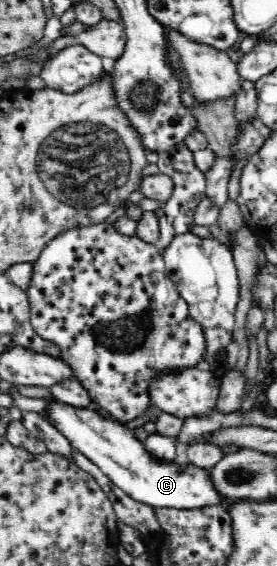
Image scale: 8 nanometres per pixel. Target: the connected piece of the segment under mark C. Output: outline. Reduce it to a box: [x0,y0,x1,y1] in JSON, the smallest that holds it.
[46,401,231,509]

